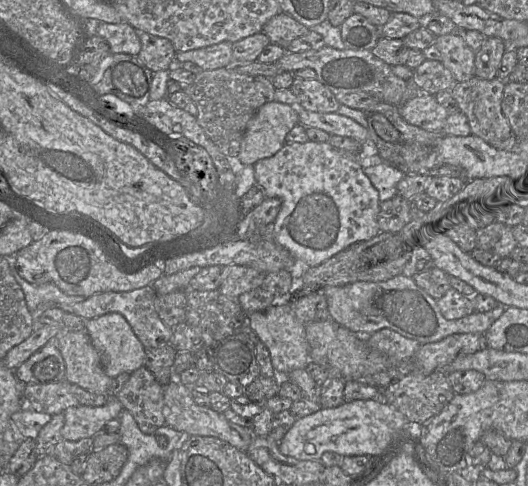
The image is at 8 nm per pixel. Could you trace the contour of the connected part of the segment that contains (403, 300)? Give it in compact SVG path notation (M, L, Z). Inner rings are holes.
M403 274L387 281L359 281L344 286L324 287L321 291L327 301L330 319L352 333L366 337L381 329L390 329L421 345L440 341L452 334L484 334L506 308L499 304L487 312L474 311L457 320L447 320L441 314L437 300L420 288L413 278Z

